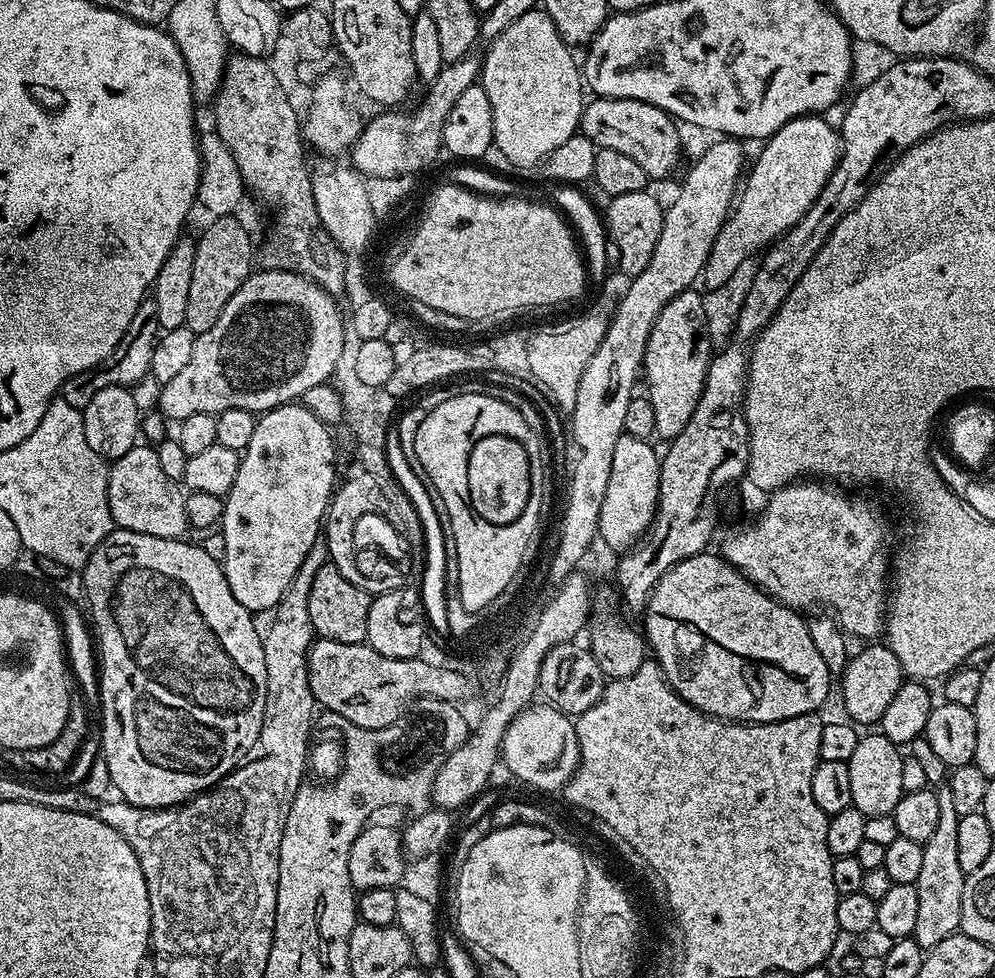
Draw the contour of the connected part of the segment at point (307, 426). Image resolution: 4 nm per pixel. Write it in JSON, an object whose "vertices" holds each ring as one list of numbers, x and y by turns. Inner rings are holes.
{"vertices":[[302,403,281,404,257,419,254,438,250,438,240,457,238,478,234,478,234,486,224,502,222,567,234,598,253,614,275,609,294,574,298,574,298,566,302,566,310,546,314,546,321,535,325,513,338,484,336,448,328,432,331,432,329,425,320,421]]}

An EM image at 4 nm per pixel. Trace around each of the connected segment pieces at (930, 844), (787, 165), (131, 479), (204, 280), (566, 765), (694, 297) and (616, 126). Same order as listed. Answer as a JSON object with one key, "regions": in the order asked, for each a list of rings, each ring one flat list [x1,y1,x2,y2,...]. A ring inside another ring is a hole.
{"regions":[[[947,786,935,789,938,798,938,827,924,846,922,870,916,879,918,890,918,922,912,936,918,946,925,950,938,946,942,938,950,938,960,932,962,918,962,890,966,873,958,866,958,822,960,817,954,810,954,801]],[[820,114,799,116,767,137,748,181,746,176,728,219,714,238,702,273,705,289,722,286,759,248,767,249,810,210,838,163,838,132,824,118]],[[137,443,126,454,111,461,108,469,108,505,116,528,150,534,154,538,181,539,189,531,184,497,181,485,162,470,157,449,147,443]],[[235,215,218,216,212,225,196,240,194,254,194,274,190,281,190,299,186,302,184,323,194,333,205,332,218,322,222,310,226,310,226,302,234,298,238,286,246,282,246,278,254,271,254,248,252,240,244,229,244,224,236,220]],[[546,702,524,708,512,720,501,744,503,765,520,780,540,790,563,789,580,765,576,725,571,717]],[[688,290,676,297,675,300,666,302,654,322,654,326,648,335,648,341,644,347,644,363,642,376,648,379,646,395,650,406,654,406,654,422,656,423,655,435,665,436,665,441,675,440,678,433,686,426,686,422,692,420,696,409,696,403,700,400,700,394,704,391,704,377,708,370,710,352,704,349,704,340,700,335,706,329,704,319,704,297,696,290]],[[592,98,580,114,579,131,588,136,597,149,618,150,626,158,634,158,653,181,668,176,680,160,680,132,677,121,658,106,641,100,609,100]]]}

